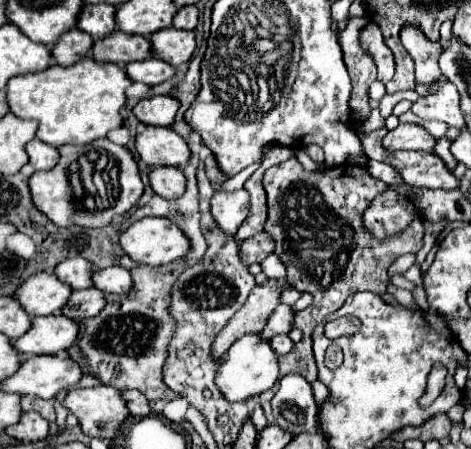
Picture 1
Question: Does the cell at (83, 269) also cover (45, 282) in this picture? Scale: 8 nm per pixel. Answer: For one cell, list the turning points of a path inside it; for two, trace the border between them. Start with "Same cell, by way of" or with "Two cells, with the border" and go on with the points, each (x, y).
Two cells, with the border (52, 271), (52, 273), (59, 280), (61, 280), (61, 282), (65, 282), (65, 284), (68, 284), (72, 288), (72, 291)

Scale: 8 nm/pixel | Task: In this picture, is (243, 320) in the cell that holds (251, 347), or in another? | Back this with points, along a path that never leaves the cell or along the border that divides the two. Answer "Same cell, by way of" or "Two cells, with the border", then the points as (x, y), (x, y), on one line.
Two cells, with the border (219, 362), (225, 357), (227, 350), (229, 350), (229, 348), (237, 340), (239, 340), (239, 338), (242, 338), (243, 336), (249, 334), (258, 333)

